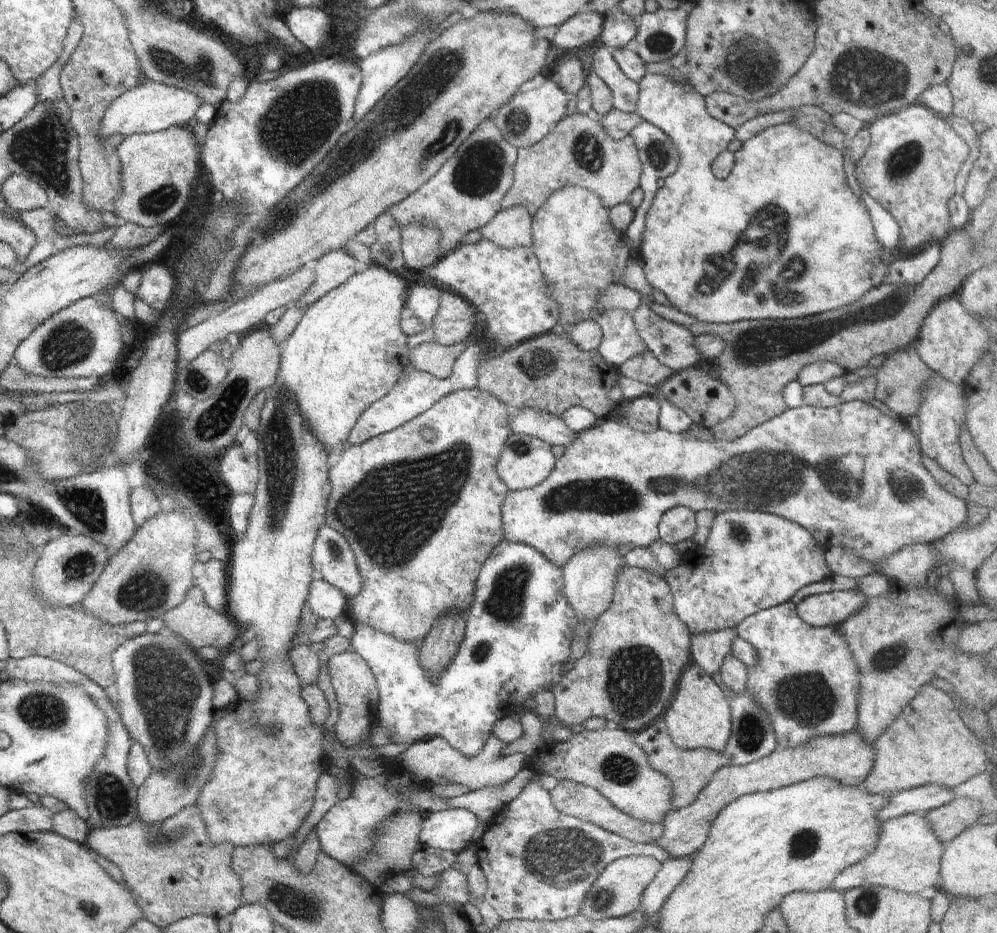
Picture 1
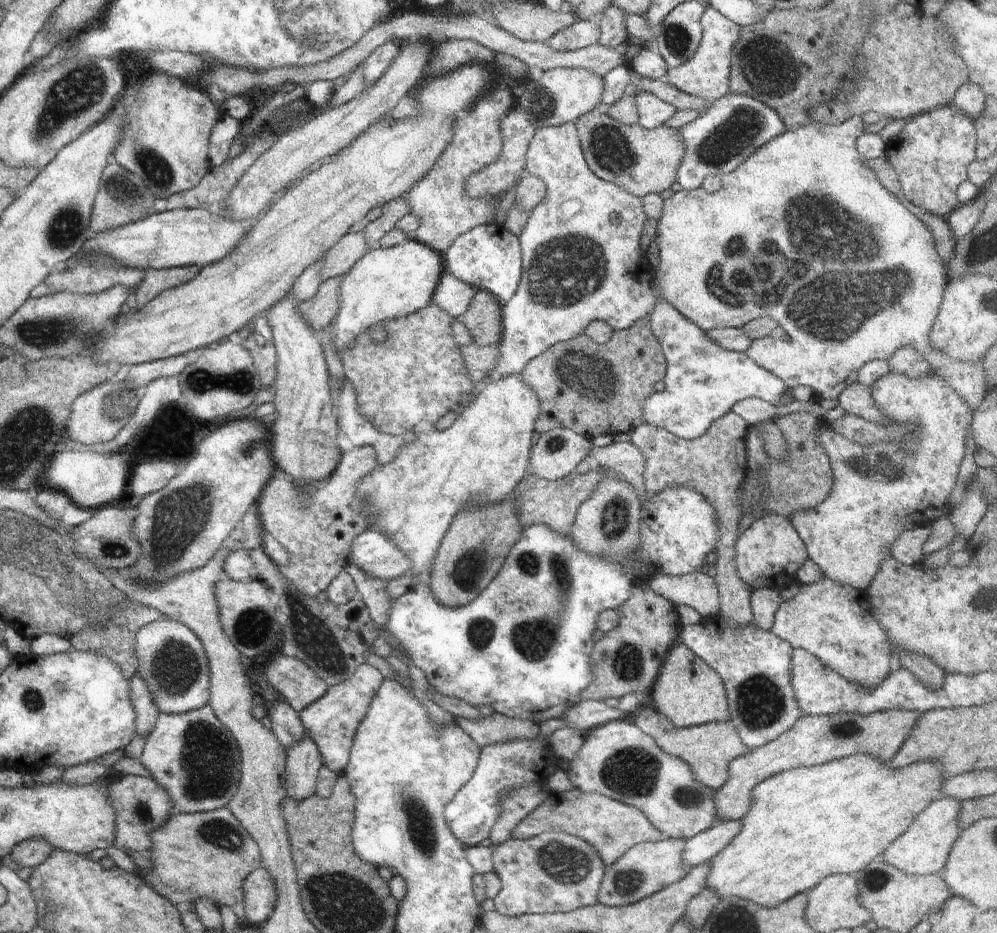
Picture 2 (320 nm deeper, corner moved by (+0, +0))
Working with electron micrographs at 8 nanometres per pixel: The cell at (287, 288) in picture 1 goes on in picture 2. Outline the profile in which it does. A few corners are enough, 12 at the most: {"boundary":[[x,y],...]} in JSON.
{"boundary":[[362,231],[348,232],[323,258],[321,277],[345,276],[367,253]]}

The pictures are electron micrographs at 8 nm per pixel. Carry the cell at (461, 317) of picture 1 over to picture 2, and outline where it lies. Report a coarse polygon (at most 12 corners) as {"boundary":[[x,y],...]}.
{"boundary":[[478,290],[458,319],[474,343],[498,345],[503,333],[500,301]]}

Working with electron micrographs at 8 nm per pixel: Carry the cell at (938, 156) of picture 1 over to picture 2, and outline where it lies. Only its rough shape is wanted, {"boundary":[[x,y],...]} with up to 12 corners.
{"boundary":[[952,102],[885,142],[912,204],[945,218],[977,159]]}

